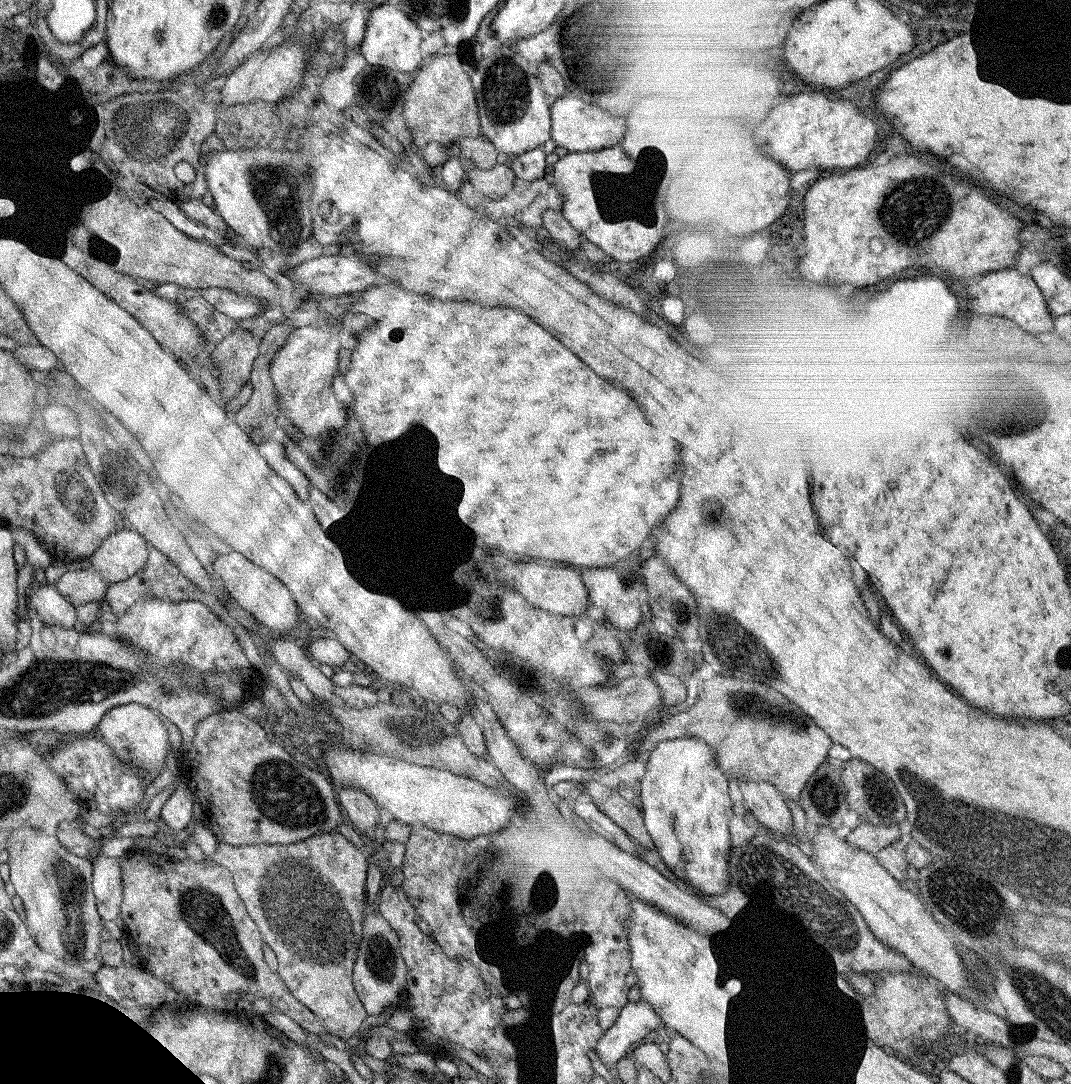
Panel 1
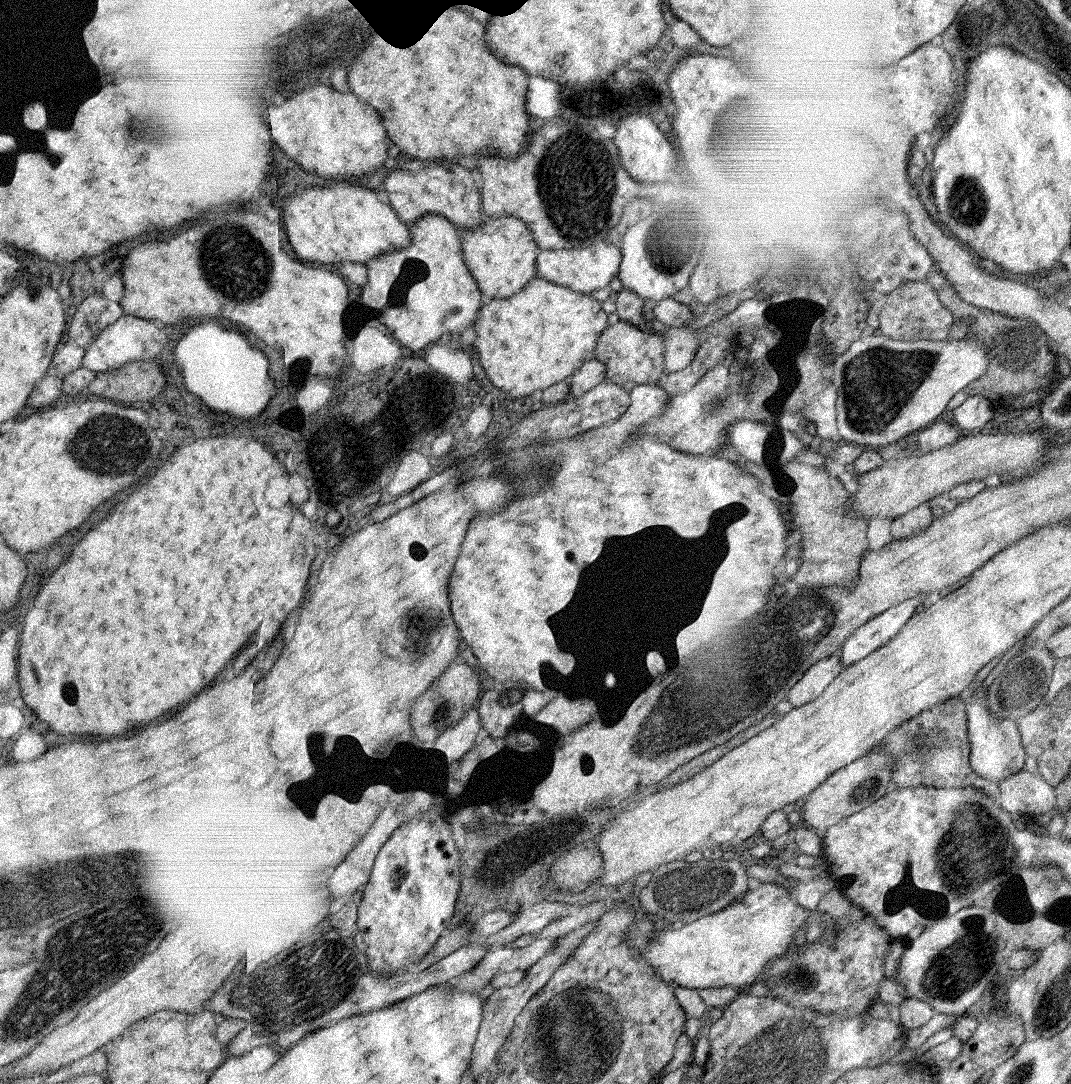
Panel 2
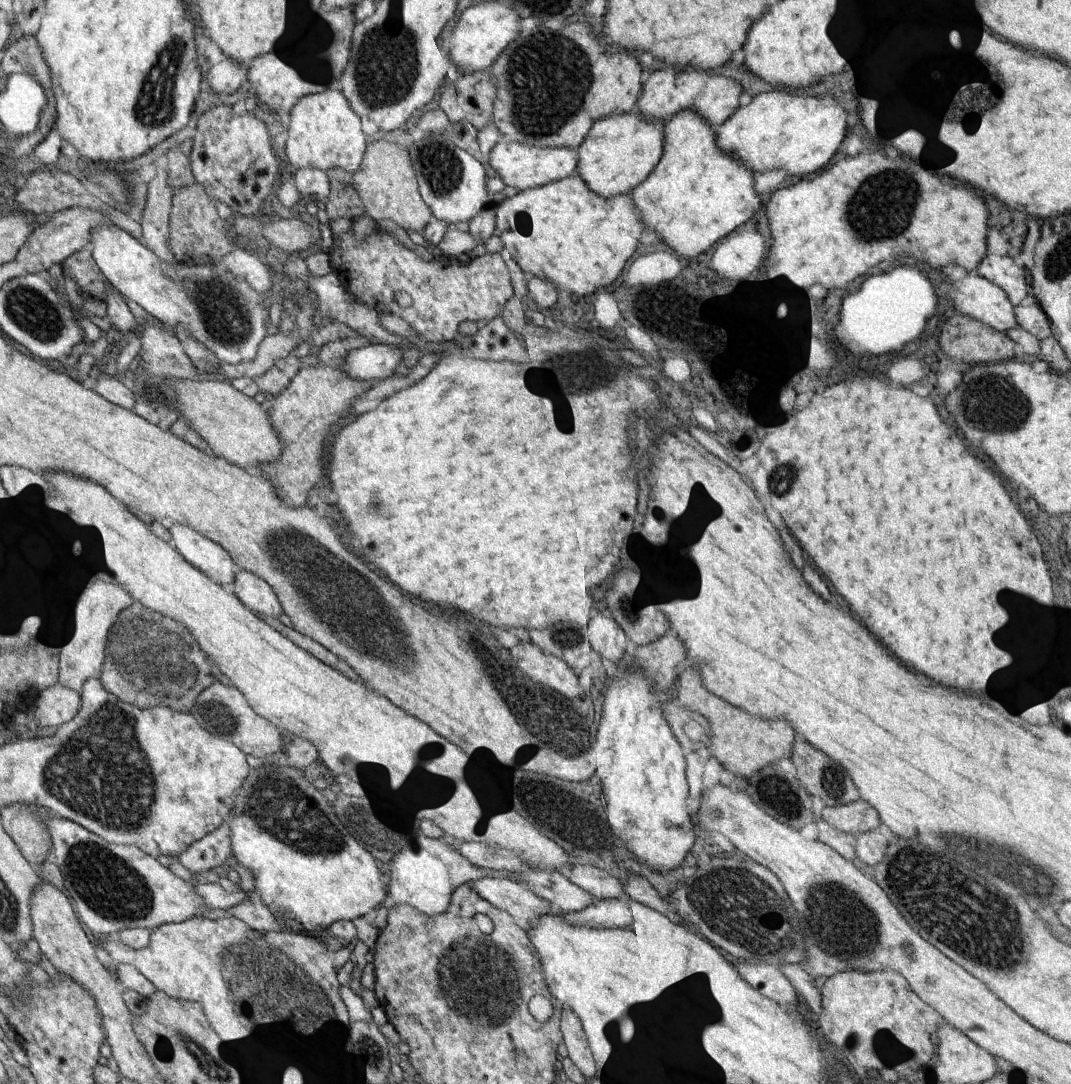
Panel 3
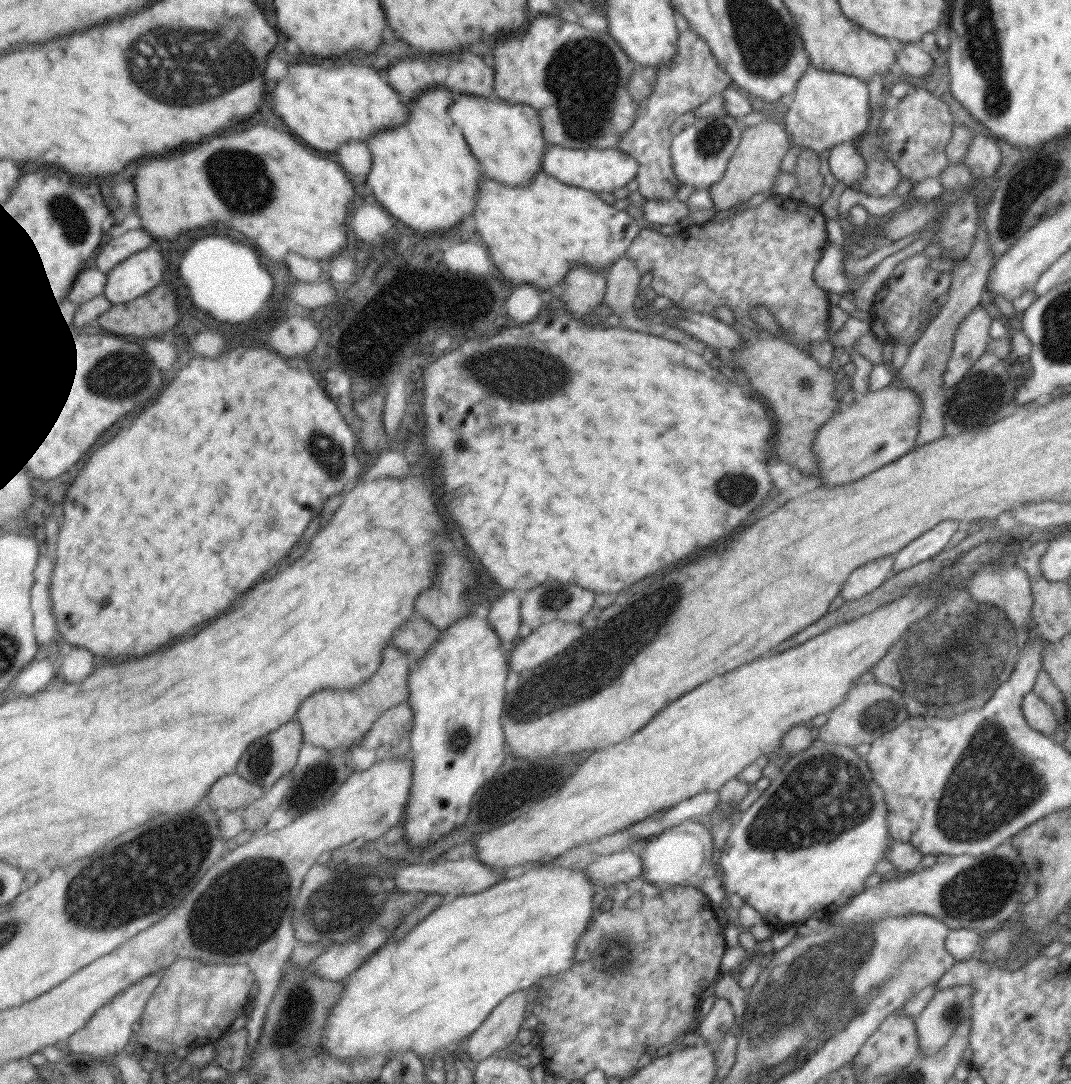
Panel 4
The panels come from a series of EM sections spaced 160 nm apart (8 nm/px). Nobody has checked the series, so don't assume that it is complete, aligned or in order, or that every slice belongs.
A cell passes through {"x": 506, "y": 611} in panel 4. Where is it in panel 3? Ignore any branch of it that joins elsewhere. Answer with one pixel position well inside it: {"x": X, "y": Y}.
{"x": 606, "y": 637}

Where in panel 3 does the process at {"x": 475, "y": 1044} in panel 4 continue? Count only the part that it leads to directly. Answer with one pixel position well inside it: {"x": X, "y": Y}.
{"x": 573, "y": 1034}

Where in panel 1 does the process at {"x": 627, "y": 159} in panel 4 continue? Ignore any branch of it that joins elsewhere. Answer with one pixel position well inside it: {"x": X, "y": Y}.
{"x": 577, "y": 127}

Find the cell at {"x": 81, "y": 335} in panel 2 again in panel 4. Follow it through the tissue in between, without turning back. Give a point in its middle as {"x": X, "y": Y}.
{"x": 116, "y": 249}

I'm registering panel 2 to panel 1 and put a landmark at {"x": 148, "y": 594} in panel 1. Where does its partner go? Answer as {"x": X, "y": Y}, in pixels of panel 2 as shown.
{"x": 970, "y": 798}

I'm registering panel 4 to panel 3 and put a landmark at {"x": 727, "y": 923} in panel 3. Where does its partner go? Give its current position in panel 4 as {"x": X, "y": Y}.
{"x": 352, "y": 920}

